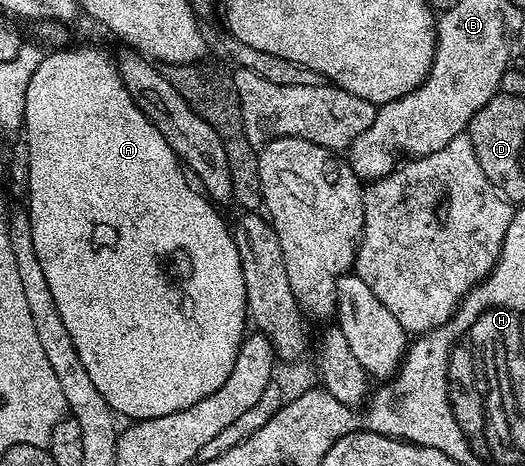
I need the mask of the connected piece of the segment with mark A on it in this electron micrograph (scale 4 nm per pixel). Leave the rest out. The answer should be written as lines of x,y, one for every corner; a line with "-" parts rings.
80,46
77,50
72,49
56,48
45,53
42,64
38,64
38,68
34,68
34,76
30,76
30,88
26,88
26,112
24,113
22,135
24,134
24,142
28,145
28,206
26,205
26,213
30,220
30,232
34,232
34,252
38,252
38,264
42,264
46,284
50,284
54,305
58,308
58,316
62,316
62,324
66,324
66,332
70,332
70,340
74,340
74,348
78,348
78,357
86,367
90,380
94,380
98,392
102,392
102,396
106,396
106,404
110,404
110,408
117,415
125,414
128,420
170,416
170,412
182,412
182,408
190,408
190,404
198,404
198,400
202,400
202,396
210,396
210,392
218,392
218,388
222,388
222,384
226,384
226,376
230,376
230,368
234,368
234,360
240,351
240,344
246,337
244,322
246,326
248,318
248,297
246,296
246,280
242,280
242,260
238,260
238,248
232,239
229,223
224,223
223,216
216,211
219,209
190,181
180,159
172,151
170,144
166,144
166,136
162,136
162,132
158,132
158,128
145,116
142,108
138,108
138,104
134,104
130,92
126,90
126,84
122,84
122,76
117,63
113,59
111,62
102,51
95,50
92,46

